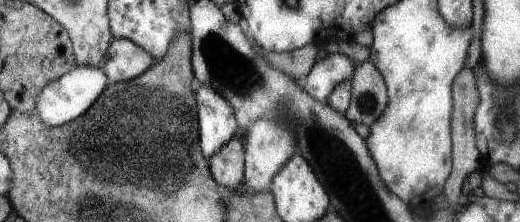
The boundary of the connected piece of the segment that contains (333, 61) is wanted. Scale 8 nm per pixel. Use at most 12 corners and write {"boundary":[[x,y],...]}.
{"boundary":[[329,53],[315,61],[303,89],[327,102],[355,72],[351,58]]}

